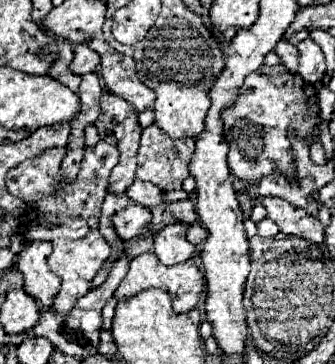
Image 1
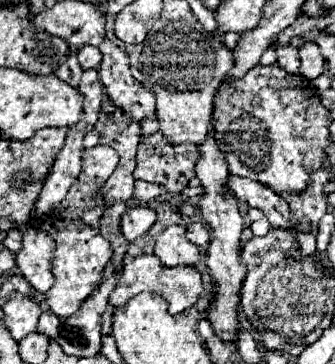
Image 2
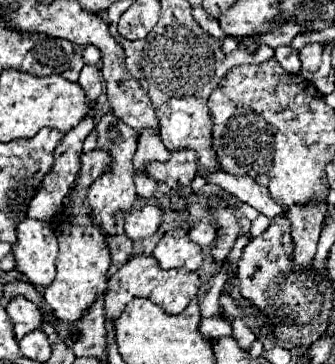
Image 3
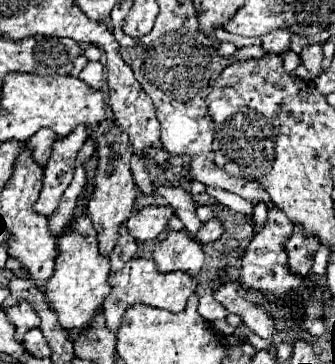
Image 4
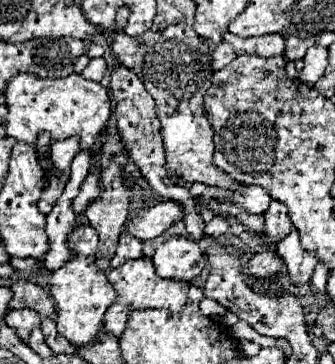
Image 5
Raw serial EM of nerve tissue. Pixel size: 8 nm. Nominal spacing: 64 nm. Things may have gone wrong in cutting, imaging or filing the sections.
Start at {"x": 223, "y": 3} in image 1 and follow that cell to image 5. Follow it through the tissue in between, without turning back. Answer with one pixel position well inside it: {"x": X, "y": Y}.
{"x": 272, "y": 12}

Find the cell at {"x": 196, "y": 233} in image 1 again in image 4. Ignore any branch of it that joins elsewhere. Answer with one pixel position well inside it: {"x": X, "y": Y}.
{"x": 212, "y": 230}

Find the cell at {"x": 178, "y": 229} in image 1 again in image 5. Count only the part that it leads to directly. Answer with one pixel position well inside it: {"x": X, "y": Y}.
{"x": 180, "y": 260}

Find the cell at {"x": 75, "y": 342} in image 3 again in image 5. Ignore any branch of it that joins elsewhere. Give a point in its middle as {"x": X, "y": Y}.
{"x": 106, "y": 358}

